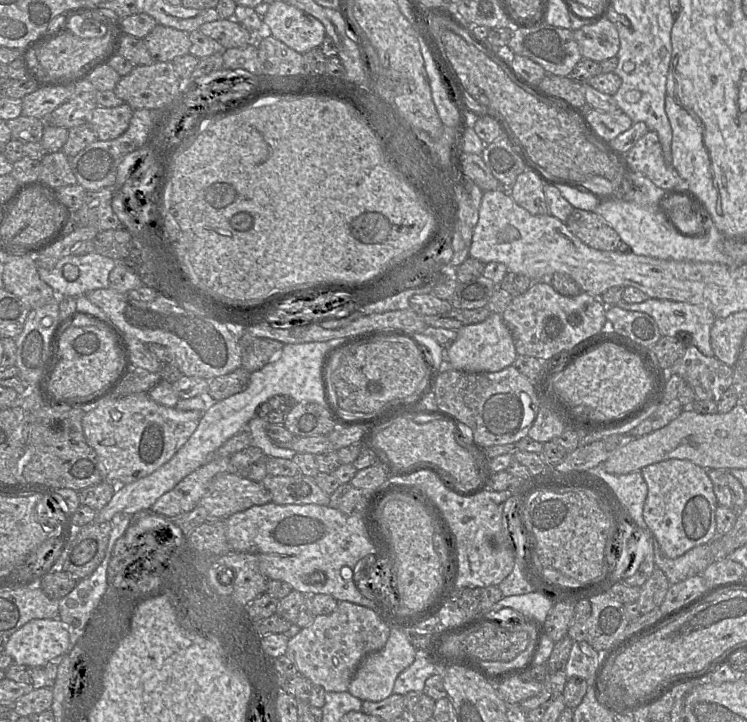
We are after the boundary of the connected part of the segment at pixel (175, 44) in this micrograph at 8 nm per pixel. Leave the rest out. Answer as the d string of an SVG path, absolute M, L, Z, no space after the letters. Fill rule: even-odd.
M160 24L143 39L153 60L159 62L188 54L192 44L189 33Z

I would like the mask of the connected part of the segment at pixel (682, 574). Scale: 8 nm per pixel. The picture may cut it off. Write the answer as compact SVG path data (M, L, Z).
M649 535L647 541L649 545L651 543L653 545L656 567L663 571L670 585L695 575L701 575L709 565L714 563L709 544L696 546L678 558L669 559L661 552L657 540L652 535Z

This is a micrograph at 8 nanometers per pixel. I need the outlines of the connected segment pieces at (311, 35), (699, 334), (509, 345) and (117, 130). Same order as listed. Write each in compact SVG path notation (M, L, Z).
M272 1L263 16L263 29L270 29L271 34L285 45L300 54L320 48L326 36L324 25L314 16L282 1Z
M656 298L640 303L627 303L621 299L616 305L624 310L651 316L662 336L688 335L690 344L696 346L703 355L714 356L710 331L716 318L707 307Z
M492 313L484 321L464 325L457 332L457 339L448 349L452 367L457 371L472 373L498 372L513 365L517 358L513 338L501 314Z
M127 103L116 107L97 105L87 123L99 140L112 140L120 136L128 127L134 109Z

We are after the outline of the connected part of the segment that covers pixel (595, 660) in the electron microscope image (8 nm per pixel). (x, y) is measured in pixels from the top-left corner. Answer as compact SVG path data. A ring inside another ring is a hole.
M573 642L565 668L567 680L572 677L579 677L586 680L589 687L592 685L592 679L599 675L601 666L602 655L600 652L587 642Z

